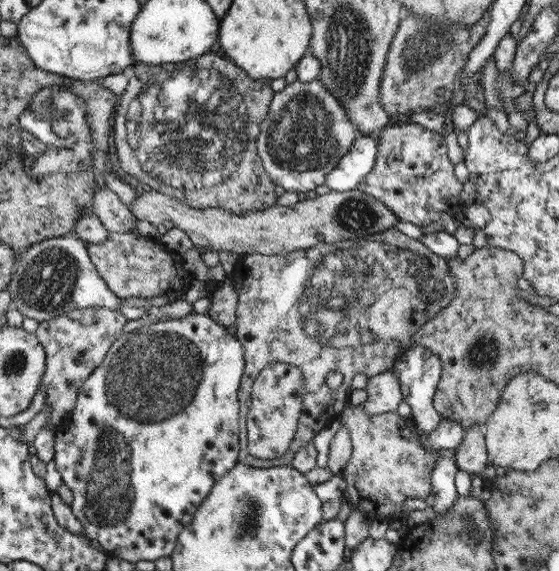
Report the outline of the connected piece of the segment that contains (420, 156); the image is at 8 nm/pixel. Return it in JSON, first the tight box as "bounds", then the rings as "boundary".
{"bounds":[358,121,464,228],"boundary":[[[408,121],[392,122],[378,133],[375,165],[358,189],[381,201],[400,221],[419,228],[440,221],[441,212],[460,219],[464,207],[458,196],[463,183],[454,173],[443,135]]]}

